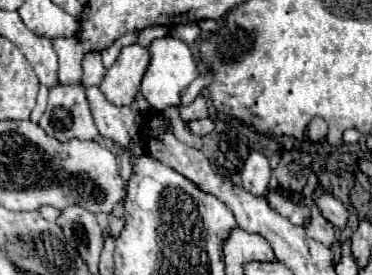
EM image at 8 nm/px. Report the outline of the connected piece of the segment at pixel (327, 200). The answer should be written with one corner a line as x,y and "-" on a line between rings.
324,194
324,196
320,196
320,200
316,200
316,206
322,210
324,218
330,220
336,228
340,228
340,230
346,228
348,220
350,220
350,210
342,200
334,198
332,194

